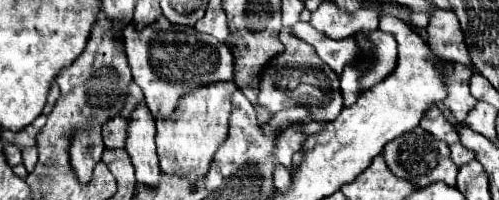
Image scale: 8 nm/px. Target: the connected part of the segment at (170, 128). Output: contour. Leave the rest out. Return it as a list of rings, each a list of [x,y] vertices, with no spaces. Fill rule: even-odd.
[[[210,83],[198,91],[184,95],[170,119],[156,119],[156,145],[160,169],[166,175],[176,175],[190,183],[196,183],[208,173],[214,153],[226,141],[228,135],[228,119],[232,109],[230,95],[234,91],[234,83]]]

